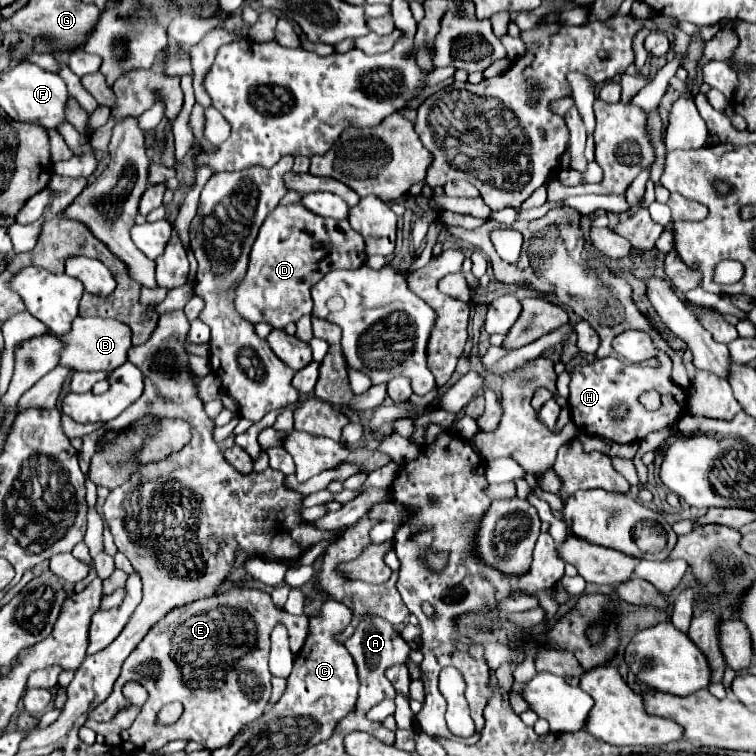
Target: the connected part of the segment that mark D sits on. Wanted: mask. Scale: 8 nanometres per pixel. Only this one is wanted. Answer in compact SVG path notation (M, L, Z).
M303 204L277 206L259 230L253 244L249 270L237 286L235 306L253 324L269 322L275 328L285 328L301 316L311 314L311 288L331 270L359 268L367 260L361 234L349 228L347 220L321 218Z

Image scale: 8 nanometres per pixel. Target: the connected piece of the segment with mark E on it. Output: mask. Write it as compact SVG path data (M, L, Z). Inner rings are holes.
M231 588L225 592L217 592L207 598L199 598L191 604L177 606L171 612L167 612L159 624L153 624L145 634L145 638L139 642L139 646L129 654L121 668L121 674L113 686L113 692L107 700L103 700L93 712L89 712L89 718L97 722L109 722L117 716L117 712L123 710L123 684L133 680L143 684L149 690L147 702L141 706L135 722L121 732L121 738L127 742L133 742L139 750L155 752L163 748L167 742L183 738L183 740L195 740L201 742L205 748L219 748L233 740L233 736L249 722L255 720L265 712L265 706L271 696L271 672L269 672L269 636L277 624L285 622L285 612L277 608L271 602L271 596L257 588ZM167 702L181 702L183 714L181 718L171 726L155 726L155 714L159 708Z

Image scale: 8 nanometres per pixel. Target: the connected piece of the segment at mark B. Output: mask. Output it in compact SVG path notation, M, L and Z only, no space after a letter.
M81 318L73 320L71 332L61 336L63 350L59 356L59 366L71 368L75 372L111 372L127 360L127 350L131 346L131 332L129 326L121 324L119 320L103 320L103 318Z

